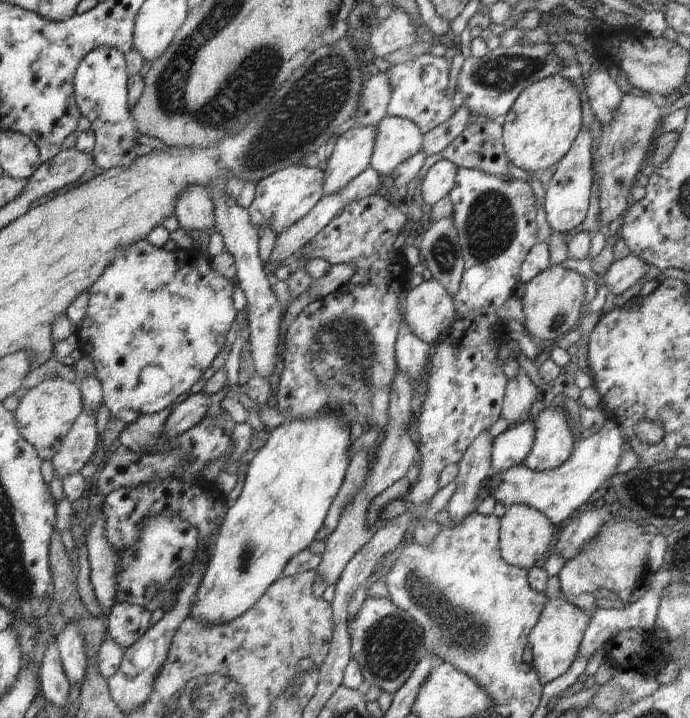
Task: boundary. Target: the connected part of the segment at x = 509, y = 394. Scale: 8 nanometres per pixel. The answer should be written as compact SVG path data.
M522 368L519 369L516 377L508 379L505 388L501 418L509 423L517 423L526 414L528 415L542 393Z

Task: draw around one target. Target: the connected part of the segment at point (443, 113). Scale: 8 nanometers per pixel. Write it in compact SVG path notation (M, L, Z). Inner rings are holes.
M422 55L414 60L398 65L383 66L389 75L388 92L392 94L387 115L390 117L402 117L411 120L418 126L420 132L425 135L429 130L450 120L456 112L450 98L446 98L446 90L450 84L451 60L445 57Z

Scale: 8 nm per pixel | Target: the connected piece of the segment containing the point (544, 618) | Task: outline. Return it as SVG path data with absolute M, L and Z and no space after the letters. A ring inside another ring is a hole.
M566 599L548 600L543 607L538 623L527 637L527 646L532 649L532 668L544 686L563 676L576 659L579 645L584 637L591 610L583 611Z

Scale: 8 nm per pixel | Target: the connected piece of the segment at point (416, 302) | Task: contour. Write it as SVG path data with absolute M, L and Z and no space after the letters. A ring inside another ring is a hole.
M436 280L422 282L407 293L405 318L410 331L432 345L454 321L454 296Z

